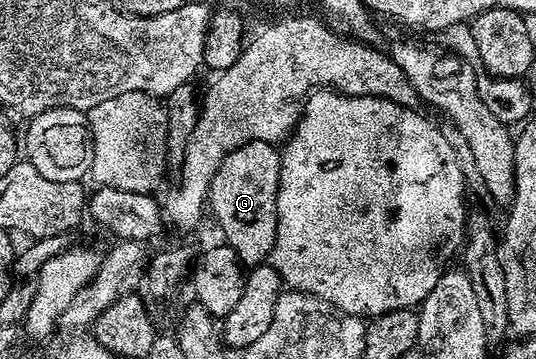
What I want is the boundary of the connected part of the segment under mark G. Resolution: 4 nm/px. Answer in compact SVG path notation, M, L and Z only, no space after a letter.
M251 141L225 156L219 165L215 177L209 186L208 210L213 211L221 231L225 234L224 242L239 257L246 268L260 267L272 256L277 232L277 194L279 193L279 173L281 172L281 151L267 141Z

